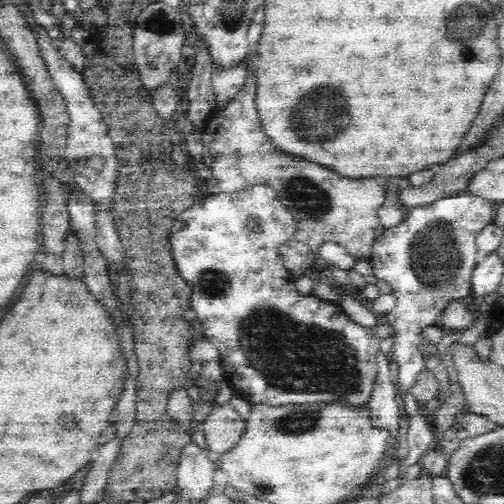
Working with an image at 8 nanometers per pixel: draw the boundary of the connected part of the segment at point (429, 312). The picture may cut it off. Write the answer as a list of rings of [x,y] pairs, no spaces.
[[[464,192],[458,196],[442,197],[416,208],[405,210],[404,220],[395,227],[387,228],[373,245],[372,256],[368,260],[377,279],[392,287],[395,308],[384,317],[384,322],[393,328],[394,341],[389,359],[398,366],[396,374],[396,398],[402,404],[405,396],[412,395],[412,388],[418,376],[425,369],[425,356],[420,346],[425,343],[423,330],[439,324],[442,314],[450,304],[460,298],[470,296],[473,273],[480,261],[477,255],[476,237],[482,228],[494,219],[496,205],[491,201]]]

